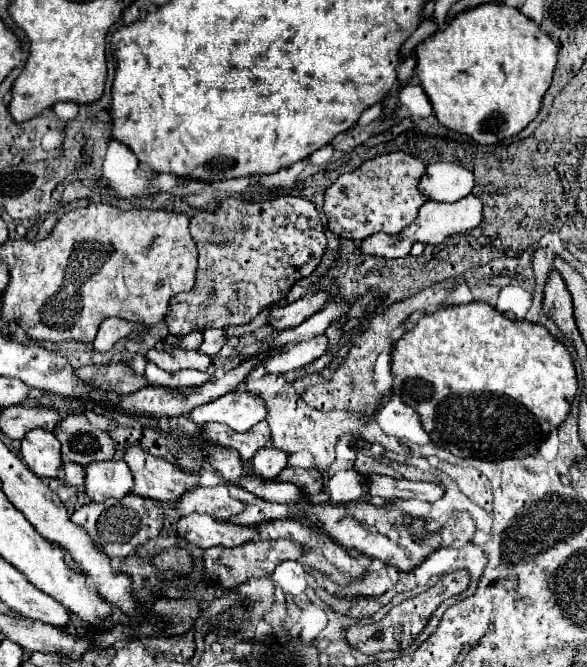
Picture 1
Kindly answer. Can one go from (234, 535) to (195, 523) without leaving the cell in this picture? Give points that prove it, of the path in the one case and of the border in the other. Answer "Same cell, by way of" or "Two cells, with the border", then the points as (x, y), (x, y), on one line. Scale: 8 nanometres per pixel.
Same cell, by way of (215, 526)

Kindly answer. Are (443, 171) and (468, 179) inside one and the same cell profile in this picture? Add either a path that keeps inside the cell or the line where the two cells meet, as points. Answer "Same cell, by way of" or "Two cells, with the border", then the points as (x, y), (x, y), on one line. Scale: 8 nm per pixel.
Same cell, by way of (456, 172)

